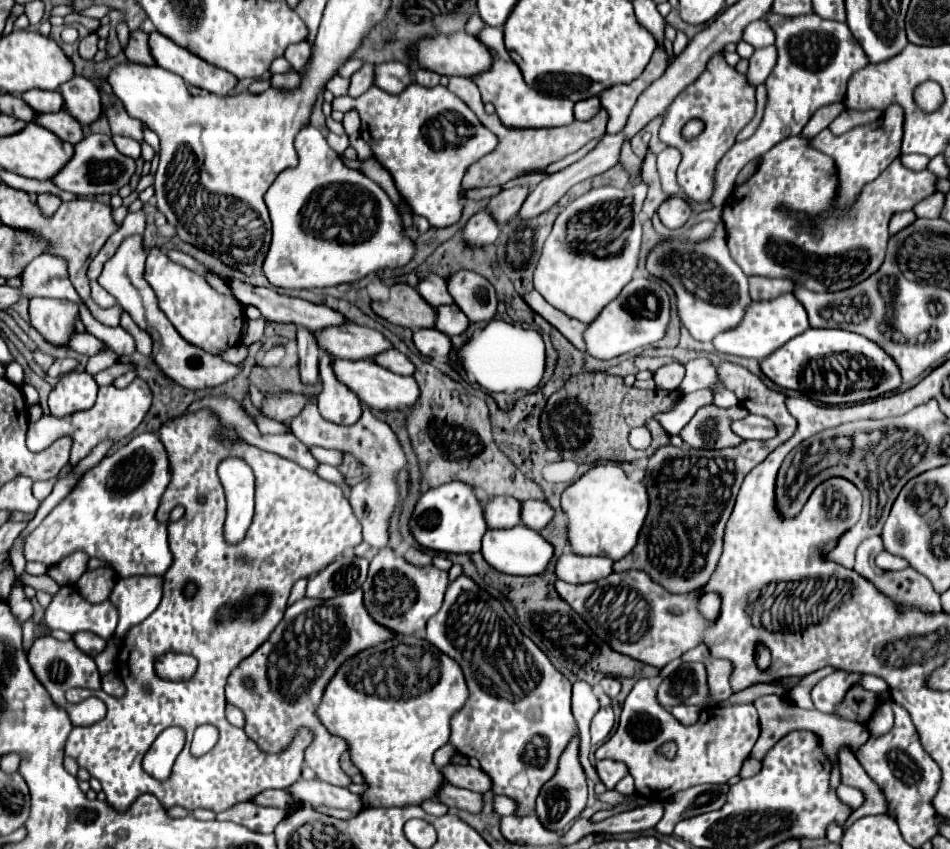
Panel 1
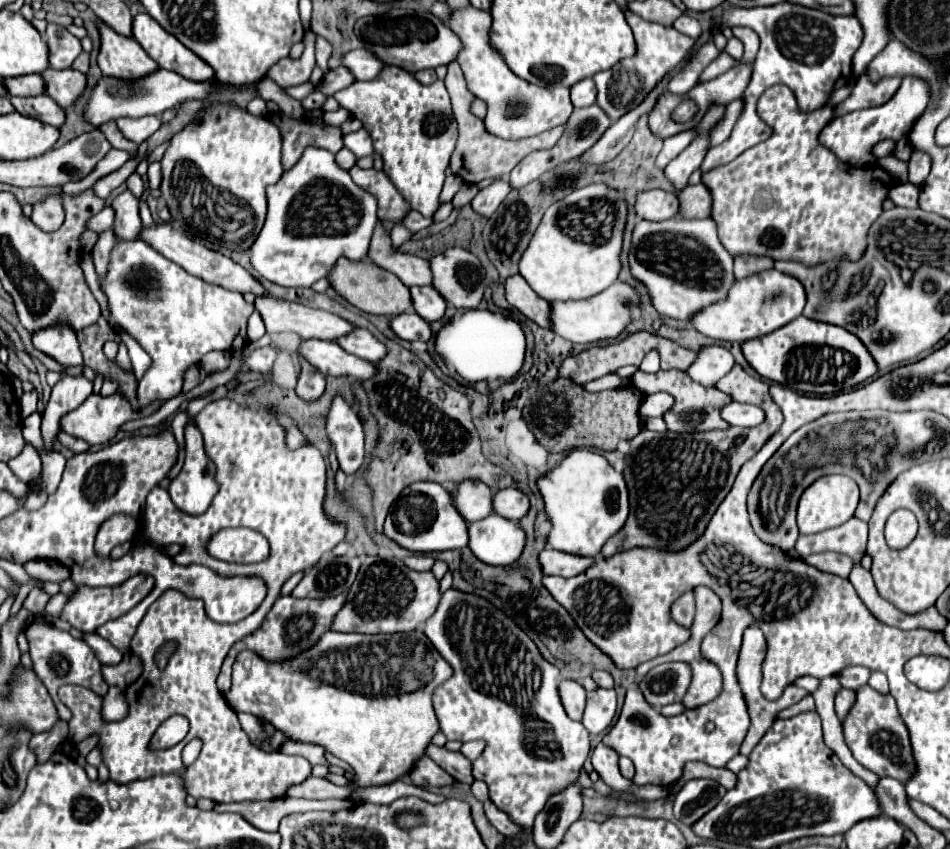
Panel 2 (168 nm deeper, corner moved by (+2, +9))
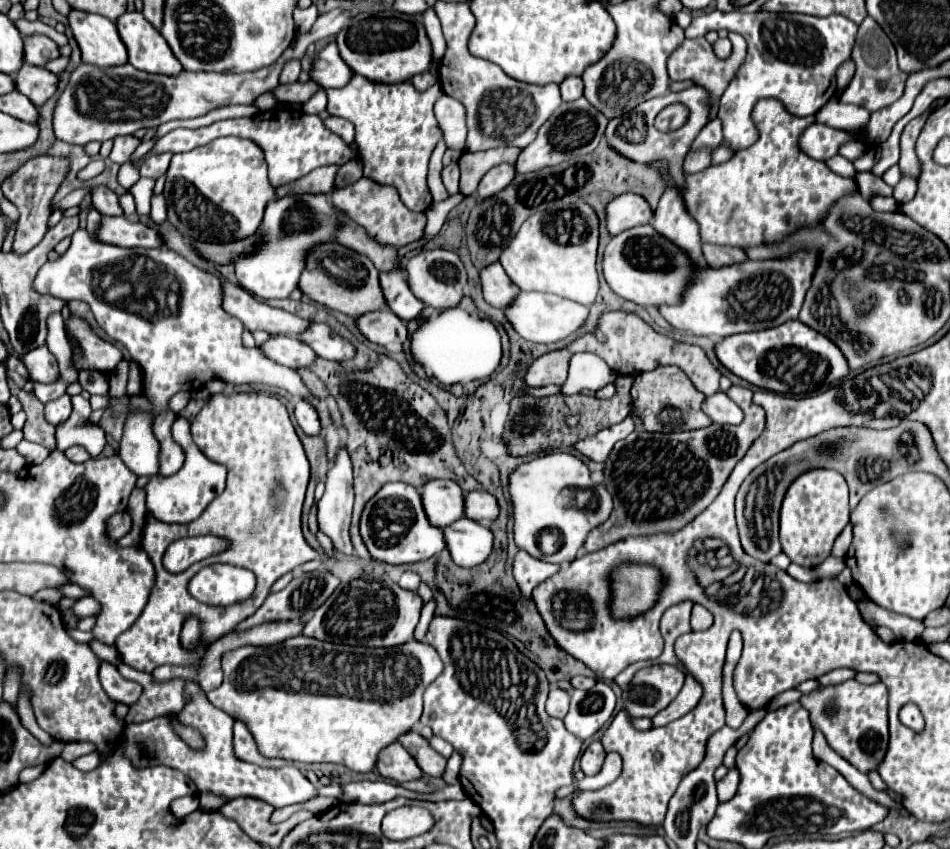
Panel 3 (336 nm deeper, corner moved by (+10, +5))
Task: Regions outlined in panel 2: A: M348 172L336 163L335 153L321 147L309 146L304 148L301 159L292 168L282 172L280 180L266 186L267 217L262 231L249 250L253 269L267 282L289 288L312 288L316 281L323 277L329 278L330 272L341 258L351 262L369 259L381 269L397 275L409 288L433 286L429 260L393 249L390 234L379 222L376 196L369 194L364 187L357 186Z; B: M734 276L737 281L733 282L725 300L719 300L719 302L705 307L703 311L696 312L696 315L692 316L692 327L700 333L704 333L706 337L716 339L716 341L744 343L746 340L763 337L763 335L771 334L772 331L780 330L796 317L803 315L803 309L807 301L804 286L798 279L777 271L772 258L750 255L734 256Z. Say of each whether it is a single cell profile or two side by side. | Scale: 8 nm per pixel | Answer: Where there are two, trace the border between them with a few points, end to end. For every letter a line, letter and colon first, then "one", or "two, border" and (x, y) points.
A: two, border (378, 221), (375, 224), (370, 239), (367, 252), (368, 258)
B: two, border (774, 269), (771, 268), (757, 272), (737, 280)

